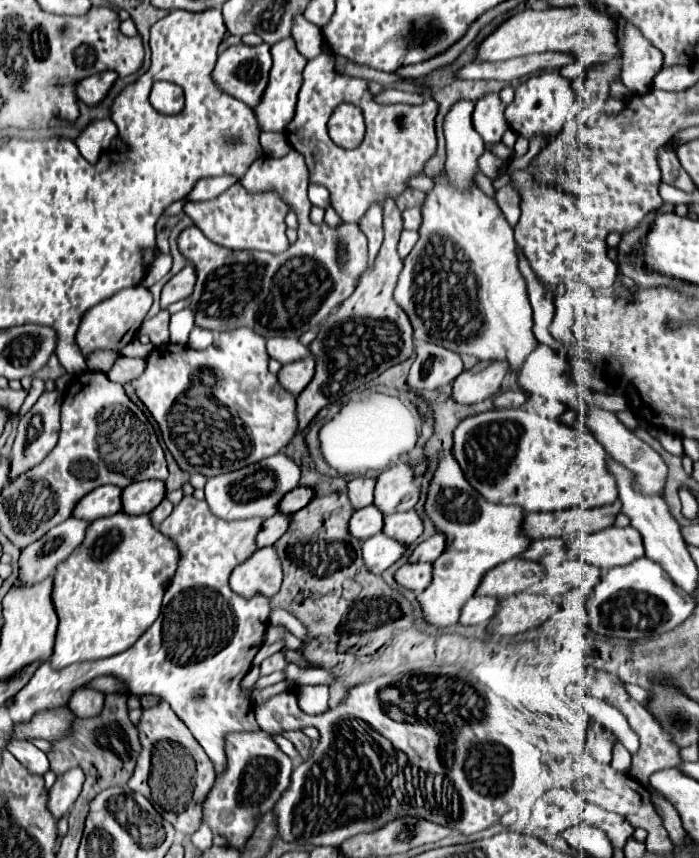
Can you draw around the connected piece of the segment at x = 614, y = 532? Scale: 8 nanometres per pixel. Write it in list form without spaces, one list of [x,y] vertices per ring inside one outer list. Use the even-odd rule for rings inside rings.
[[[610,526],[598,534],[570,540],[568,548],[578,550],[580,558],[586,560],[588,564],[594,564],[606,570],[616,566],[626,566],[636,558],[644,556],[640,532],[632,526],[626,526],[626,528]]]

